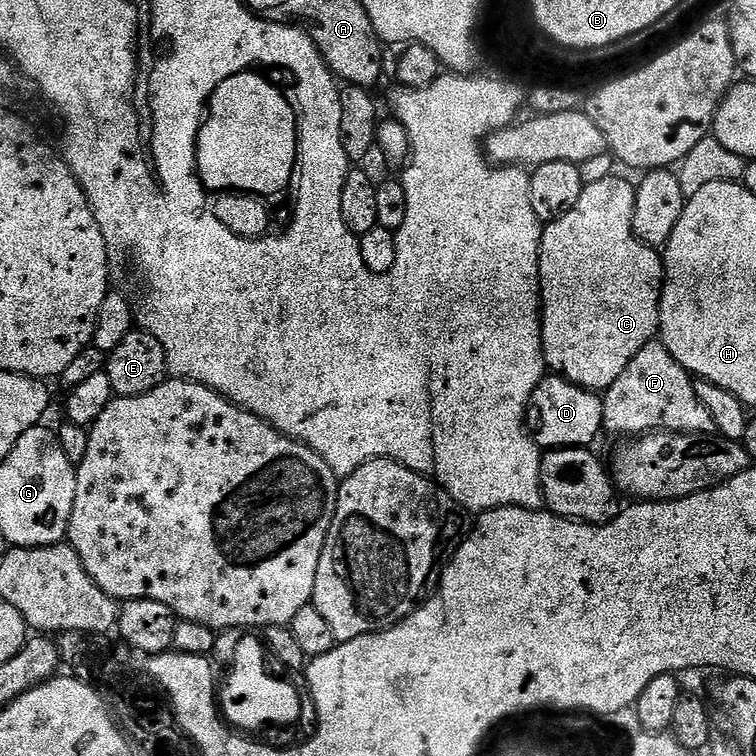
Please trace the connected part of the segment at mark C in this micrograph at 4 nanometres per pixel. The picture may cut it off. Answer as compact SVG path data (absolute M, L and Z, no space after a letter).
M619 174L602 178L602 182L584 185L578 202L562 218L547 221L540 233L540 333L542 334L542 350L544 351L545 365L555 375L565 376L583 388L591 388L593 392L603 393L614 382L618 382L618 374L630 366L630 358L642 350L642 346L653 343L660 331L660 292L664 288L664 261L661 253L651 244L642 244L634 234L634 198L636 190L633 181L623 180Z

